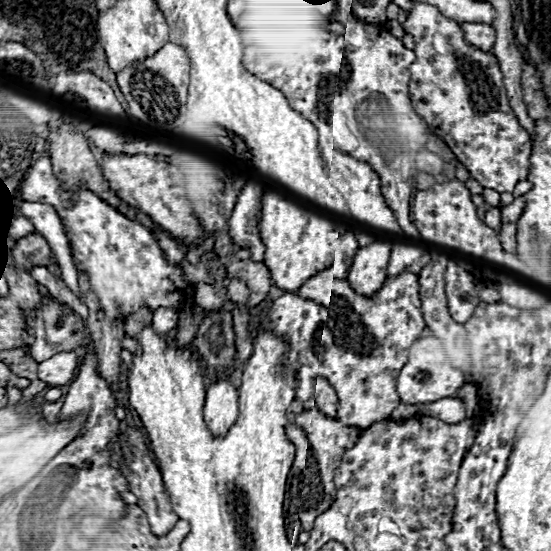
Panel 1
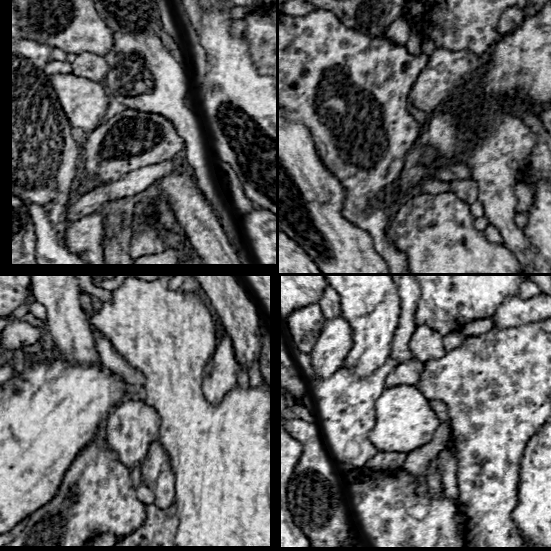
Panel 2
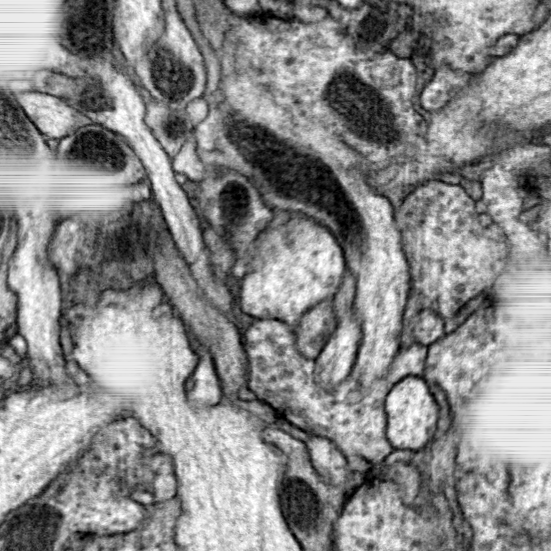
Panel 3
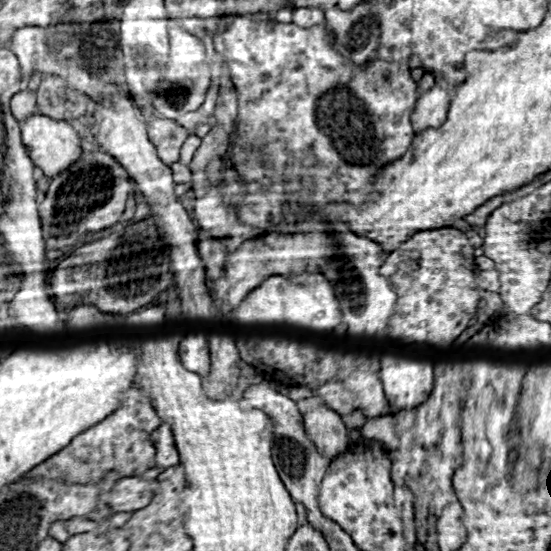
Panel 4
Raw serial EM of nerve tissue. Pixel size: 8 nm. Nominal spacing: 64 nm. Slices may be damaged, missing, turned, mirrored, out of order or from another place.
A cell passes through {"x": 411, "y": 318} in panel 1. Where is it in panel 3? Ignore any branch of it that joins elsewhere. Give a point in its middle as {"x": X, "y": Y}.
{"x": 355, "y": 418}

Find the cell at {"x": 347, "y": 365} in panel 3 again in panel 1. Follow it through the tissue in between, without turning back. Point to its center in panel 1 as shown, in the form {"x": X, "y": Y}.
{"x": 369, "y": 270}

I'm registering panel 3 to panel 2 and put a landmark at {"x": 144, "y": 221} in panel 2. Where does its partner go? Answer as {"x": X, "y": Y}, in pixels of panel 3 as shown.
{"x": 116, "y": 248}

